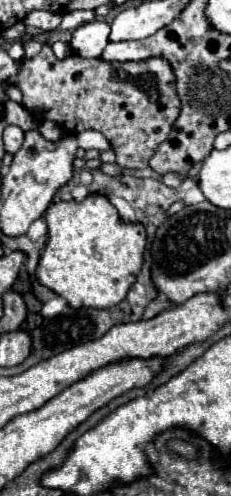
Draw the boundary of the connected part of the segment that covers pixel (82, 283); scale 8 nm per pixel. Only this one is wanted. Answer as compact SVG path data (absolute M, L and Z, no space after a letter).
M88 194L82 202L76 200L58 200L46 210L48 222L48 242L40 256L36 278L46 288L54 290L58 296L66 298L72 308L110 308L126 298L130 286L136 280L136 274L144 262L146 248L146 228L140 222L124 222L116 206L100 194Z

